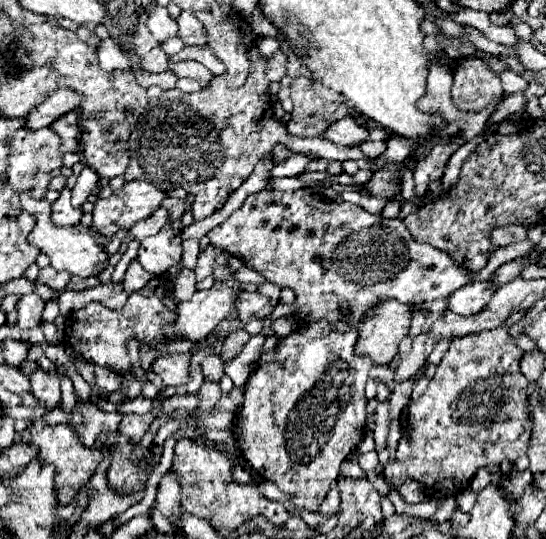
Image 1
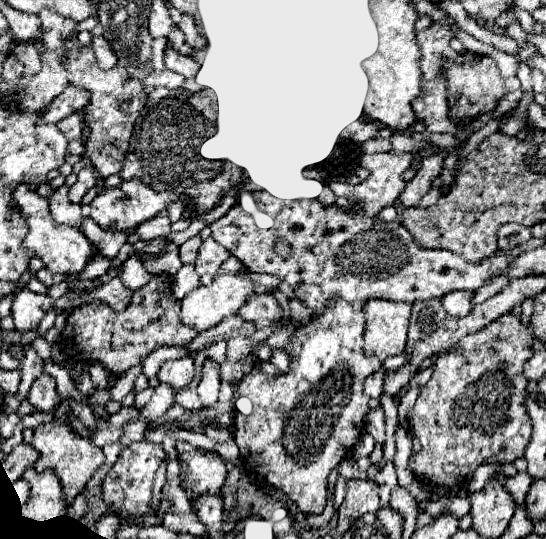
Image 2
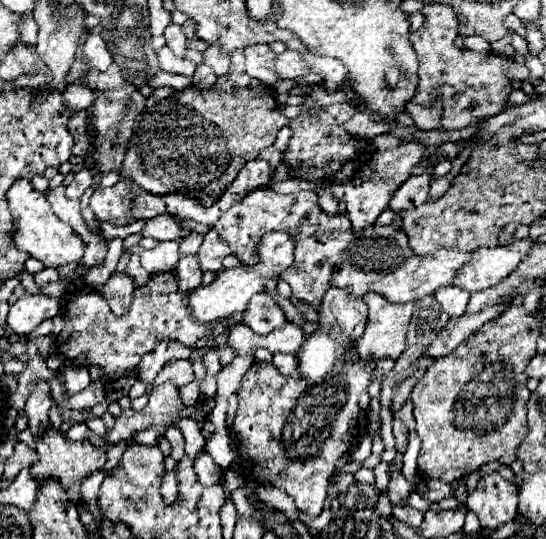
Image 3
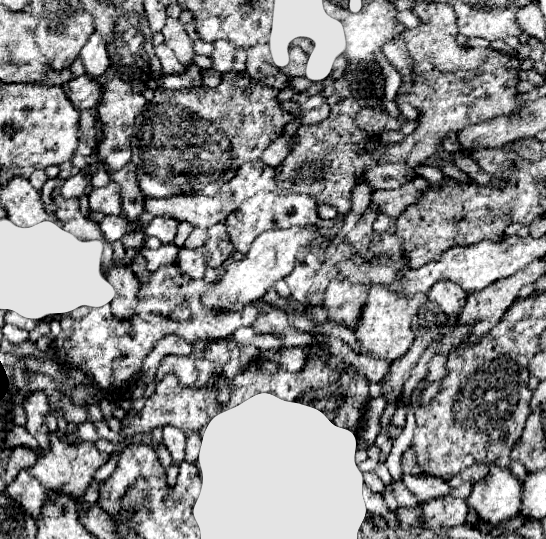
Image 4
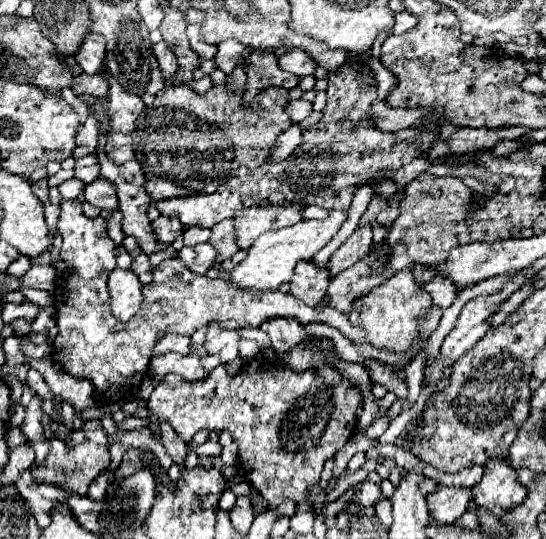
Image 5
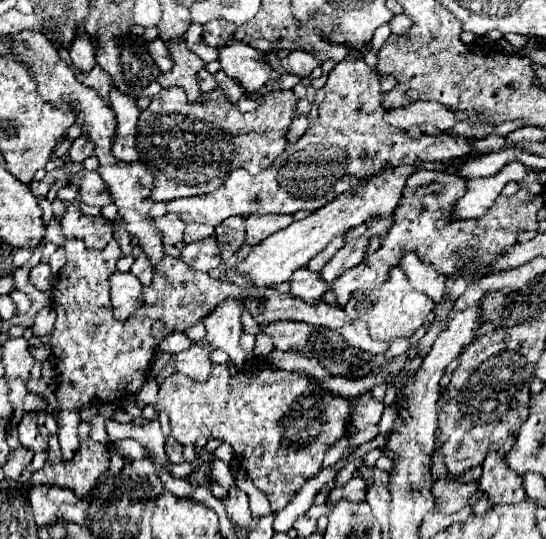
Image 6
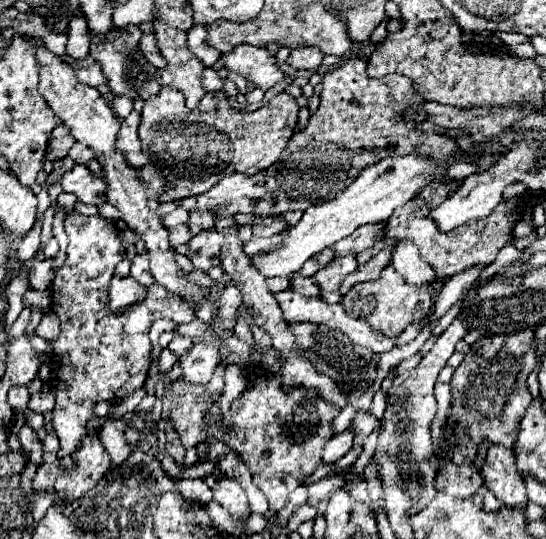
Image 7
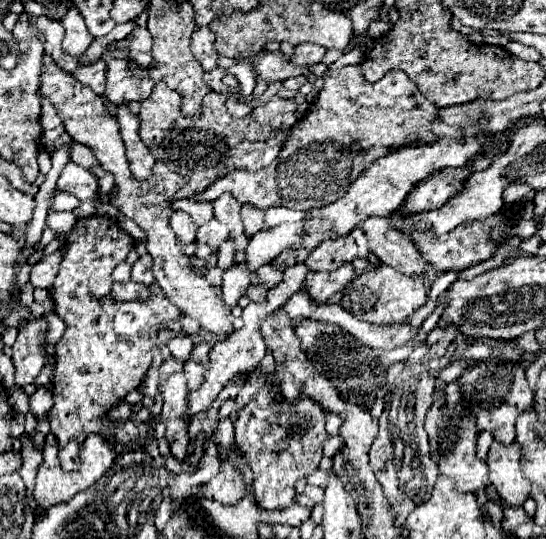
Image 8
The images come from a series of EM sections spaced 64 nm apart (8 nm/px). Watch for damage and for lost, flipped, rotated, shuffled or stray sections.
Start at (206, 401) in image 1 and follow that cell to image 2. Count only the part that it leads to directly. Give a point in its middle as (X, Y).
(209, 388)

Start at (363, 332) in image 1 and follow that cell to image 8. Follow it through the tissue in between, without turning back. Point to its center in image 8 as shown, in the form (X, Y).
(382, 295)

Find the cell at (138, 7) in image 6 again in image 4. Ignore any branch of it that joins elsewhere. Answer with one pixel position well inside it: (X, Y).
(156, 14)

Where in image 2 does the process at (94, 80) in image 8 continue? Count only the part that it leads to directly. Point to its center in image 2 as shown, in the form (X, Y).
(74, 99)

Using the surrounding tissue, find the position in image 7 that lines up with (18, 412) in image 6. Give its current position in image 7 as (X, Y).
(18, 412)

